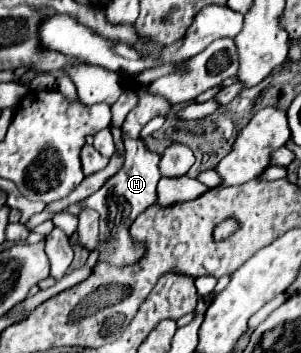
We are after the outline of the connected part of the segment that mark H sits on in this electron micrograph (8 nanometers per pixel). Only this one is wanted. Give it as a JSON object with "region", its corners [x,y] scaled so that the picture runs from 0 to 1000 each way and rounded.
{"region":[[[409,391],[412,419],[422,408],[422,442],[402,470],[402,482],[362,504],[349,516],[349,527],[316,544],[309,555],[296,555],[289,567],[276,567],[276,578],[289,589],[309,589],[329,601],[329,686],[316,697],[316,708],[329,714],[329,742],[355,742],[369,754],[435,754],[449,742],[462,742],[475,731],[475,720],[488,714],[482,686],[449,686],[429,663],[429,640],[435,629],[449,629],[449,618],[462,606],[475,606],[475,595],[488,595],[495,584],[508,584],[522,572],[522,516],[535,504],[528,487],[528,436],[495,431],[475,402],[462,397],[435,397],[435,391]]]}

